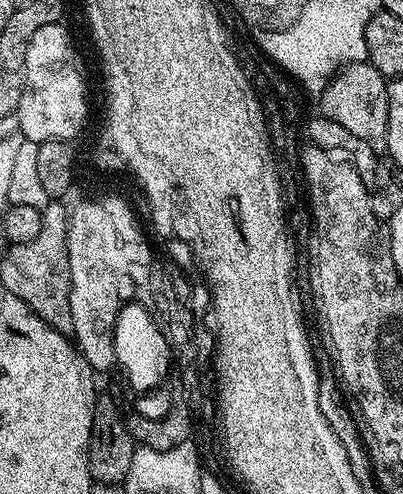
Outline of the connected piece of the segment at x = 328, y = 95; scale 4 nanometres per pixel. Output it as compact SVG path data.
M364 61L341 67L320 94L321 113L357 135L377 152L385 149L387 121L387 79L372 64Z

